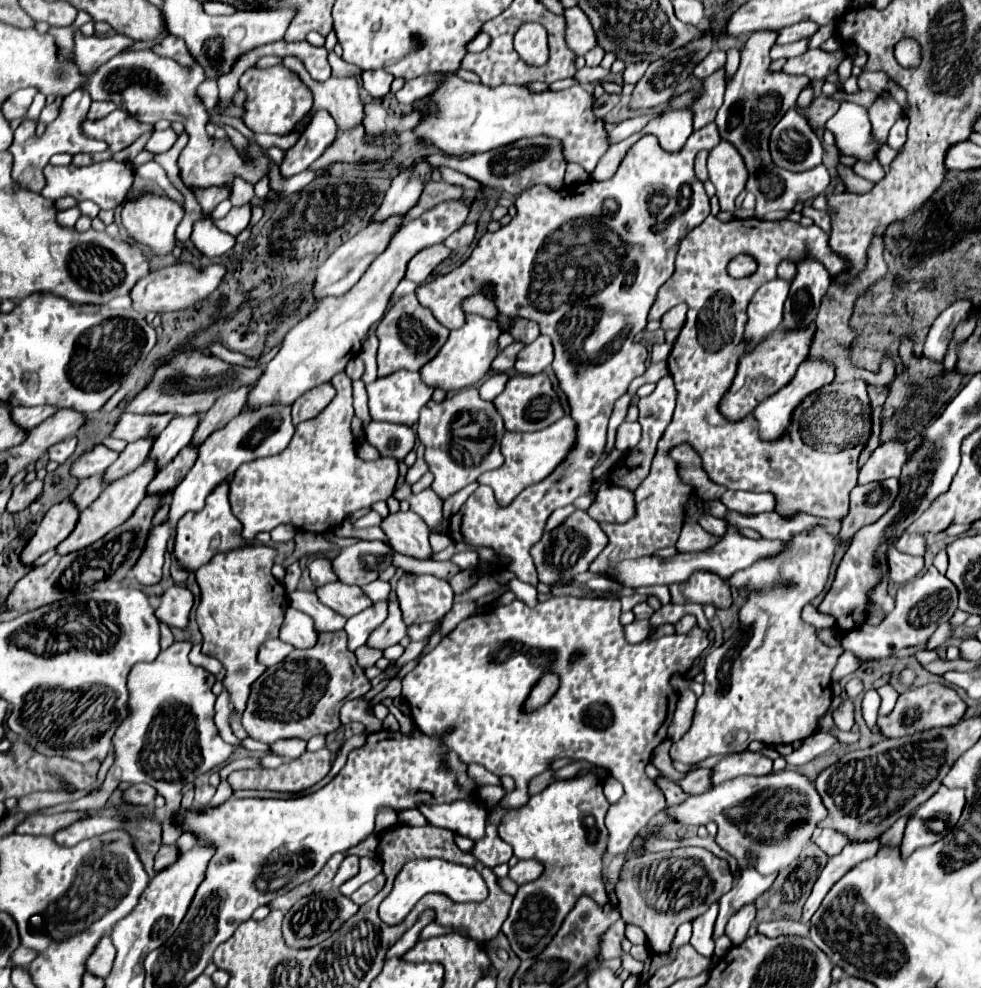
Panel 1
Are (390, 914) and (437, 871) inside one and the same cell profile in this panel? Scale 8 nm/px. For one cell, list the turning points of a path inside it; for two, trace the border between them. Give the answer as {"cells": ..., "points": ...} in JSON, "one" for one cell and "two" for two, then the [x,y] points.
{"cells":"one","points":[[419,886]]}

